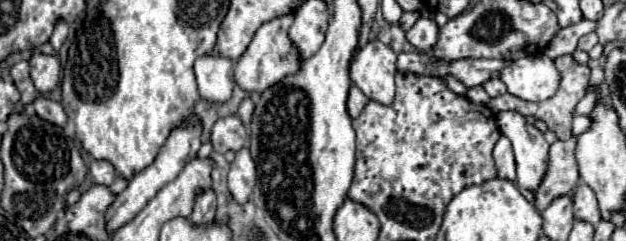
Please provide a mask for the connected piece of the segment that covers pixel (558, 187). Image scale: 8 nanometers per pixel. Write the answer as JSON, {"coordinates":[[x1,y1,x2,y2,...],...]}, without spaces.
{"coordinates":[[570,137,568,141,556,141,550,145,548,169,536,191,538,211,546,209,552,203,552,199,566,195,578,185,580,175,574,157,574,147,576,147,576,137]]}

